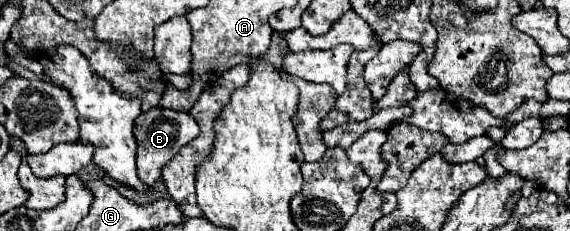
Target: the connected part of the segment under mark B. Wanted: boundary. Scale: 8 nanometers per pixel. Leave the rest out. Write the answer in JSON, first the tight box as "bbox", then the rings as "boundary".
{"bbox":[134,109,200,187],"boundary":[[[150,109],[148,113],[142,113],[134,123],[134,137],[138,141],[138,177],[144,185],[152,187],[162,177],[162,167],[184,147],[184,143],[190,143],[200,133],[200,127],[196,119],[192,119],[190,113],[184,111],[172,111],[172,109]]]}

